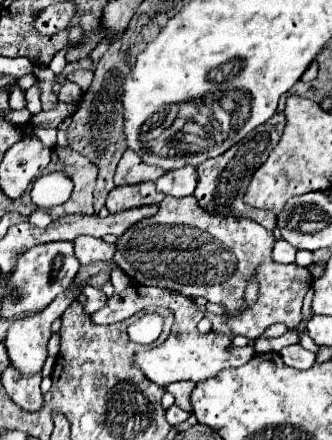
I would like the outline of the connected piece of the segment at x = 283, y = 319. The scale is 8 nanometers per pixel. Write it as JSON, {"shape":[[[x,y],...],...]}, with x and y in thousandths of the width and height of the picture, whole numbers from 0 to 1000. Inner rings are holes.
{"shape":[[[503,443],[473,489],[407,507],[395,525],[358,539],[340,593],[413,643],[672,689],[690,748],[708,761],[774,770],[822,734],[901,739],[913,670],[937,657],[943,634],[919,607],[828,598],[816,575],[822,552],[822,530],[756,498],[630,484],[599,466],[587,443],[545,452]],[[750,643],[780,643],[780,670],[756,698],[732,702]]]}

